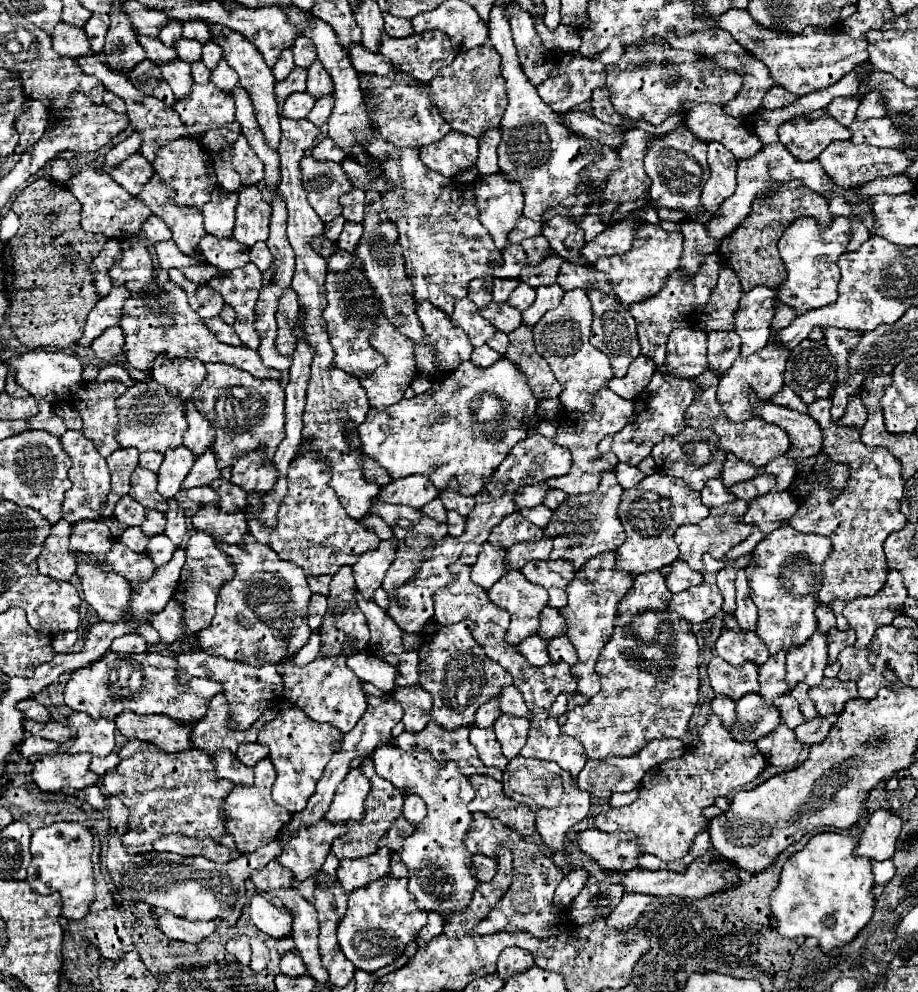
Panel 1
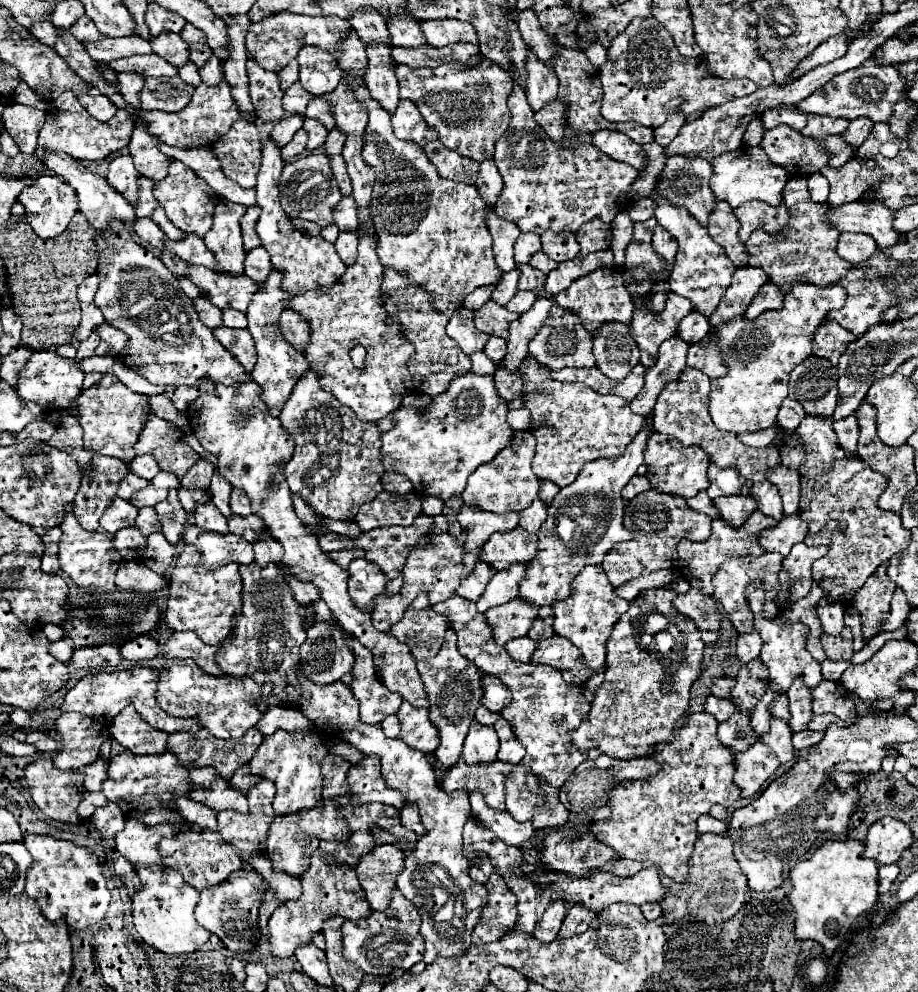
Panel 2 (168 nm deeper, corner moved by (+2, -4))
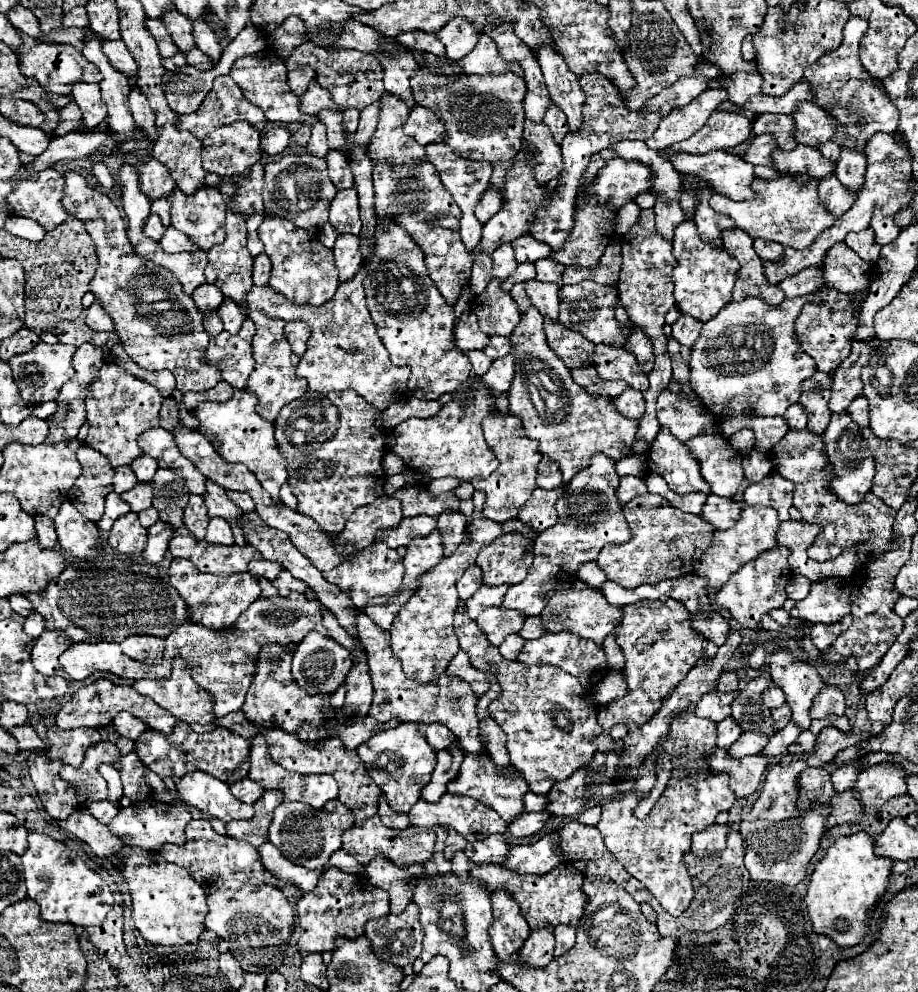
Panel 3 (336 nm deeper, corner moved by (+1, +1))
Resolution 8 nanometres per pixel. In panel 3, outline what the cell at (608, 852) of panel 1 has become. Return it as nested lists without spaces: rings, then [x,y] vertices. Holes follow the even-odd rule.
[[[557,832],[539,838],[533,844],[513,846],[501,866],[517,872],[517,874],[547,874],[555,866],[561,864],[561,858],[553,854],[551,844],[557,840]]]

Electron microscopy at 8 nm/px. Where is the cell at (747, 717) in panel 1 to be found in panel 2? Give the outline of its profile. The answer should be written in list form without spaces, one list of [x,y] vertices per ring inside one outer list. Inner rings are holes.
[[[736,709],[728,721],[718,725],[718,739],[722,745],[732,747],[734,751],[746,751],[758,741],[758,735],[750,727],[750,717]]]

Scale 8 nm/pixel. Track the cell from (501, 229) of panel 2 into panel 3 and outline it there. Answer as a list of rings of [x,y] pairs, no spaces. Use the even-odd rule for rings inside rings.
[[[511,244],[499,246],[497,252],[491,254],[491,258],[493,258],[493,276],[499,280],[509,278],[513,274],[513,270],[517,268],[517,260],[515,260]]]

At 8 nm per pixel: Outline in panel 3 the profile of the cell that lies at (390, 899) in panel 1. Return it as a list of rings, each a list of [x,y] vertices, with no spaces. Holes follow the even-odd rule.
[[[409,904],[399,916],[387,914],[385,918],[369,922],[365,936],[383,962],[393,962],[397,966],[413,964],[419,958],[423,940],[417,904]]]

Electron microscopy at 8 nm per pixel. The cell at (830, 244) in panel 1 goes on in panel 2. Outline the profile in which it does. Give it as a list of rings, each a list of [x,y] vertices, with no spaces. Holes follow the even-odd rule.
[[[792,283],[792,289],[784,297],[784,307],[778,311],[764,311],[760,319],[754,319],[752,323],[740,319],[724,323],[724,327],[716,329],[716,335],[720,339],[720,347],[724,353],[724,361],[728,365],[728,375],[722,379],[712,381],[710,391],[710,417],[714,425],[722,431],[734,431],[734,433],[746,433],[746,431],[762,431],[776,423],[776,413],[780,409],[780,403],[788,395],[788,377],[790,371],[796,367],[796,363],[804,361],[812,353],[812,335],[826,317],[828,311],[840,309],[844,305],[846,291],[842,285],[826,285],[818,287],[812,283]]]

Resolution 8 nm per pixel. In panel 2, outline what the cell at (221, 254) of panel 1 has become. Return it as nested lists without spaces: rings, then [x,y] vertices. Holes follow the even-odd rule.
[[[188,235],[182,241],[172,241],[166,239],[166,247],[174,251],[176,257],[180,257],[186,263],[194,263],[194,265],[204,265],[208,269],[216,269],[216,257],[212,255],[212,251],[204,245],[204,241],[198,235]]]

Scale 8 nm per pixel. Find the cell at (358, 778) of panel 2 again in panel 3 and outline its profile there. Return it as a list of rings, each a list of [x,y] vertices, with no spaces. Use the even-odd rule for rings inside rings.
[[[399,724],[393,730],[375,734],[369,742],[357,748],[359,758],[363,760],[369,776],[387,796],[387,802],[397,812],[409,812],[411,806],[419,800],[421,788],[431,780],[435,770],[435,750],[429,746],[425,736],[419,732],[417,724]]]

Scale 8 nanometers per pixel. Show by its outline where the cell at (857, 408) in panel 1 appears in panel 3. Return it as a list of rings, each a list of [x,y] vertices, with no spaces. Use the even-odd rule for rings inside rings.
[[[847,412],[833,414],[829,428],[823,434],[823,442],[825,442],[825,454],[833,474],[833,482],[829,482],[827,490],[837,494],[837,498],[841,498],[845,504],[861,502],[863,496],[871,490],[871,484],[875,478],[875,460],[867,448],[865,438],[861,436],[859,426],[849,418]]]

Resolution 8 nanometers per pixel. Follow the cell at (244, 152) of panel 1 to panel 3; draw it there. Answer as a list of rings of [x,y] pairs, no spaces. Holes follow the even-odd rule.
[[[233,122],[229,126],[221,126],[203,138],[203,168],[205,172],[217,176],[233,176],[233,174],[247,174],[249,166],[261,160],[259,154],[259,130],[253,130],[247,122]]]

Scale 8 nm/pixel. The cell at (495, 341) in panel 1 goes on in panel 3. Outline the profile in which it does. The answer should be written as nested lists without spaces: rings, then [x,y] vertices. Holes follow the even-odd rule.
[[[493,336],[489,346],[483,350],[491,360],[497,360],[497,358],[503,358],[505,354],[509,354],[509,338],[505,336]]]

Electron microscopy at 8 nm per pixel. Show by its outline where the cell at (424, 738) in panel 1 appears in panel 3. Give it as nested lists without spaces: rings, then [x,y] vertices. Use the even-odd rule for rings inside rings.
[[[465,754],[465,760],[461,764],[461,772],[453,782],[449,782],[447,790],[451,794],[475,798],[477,802],[493,808],[507,824],[511,824],[513,820],[517,820],[519,816],[525,814],[523,796],[529,792],[529,786],[521,778],[521,772],[513,770],[513,766],[510,767],[510,777],[506,777],[493,762],[489,762],[487,754]]]

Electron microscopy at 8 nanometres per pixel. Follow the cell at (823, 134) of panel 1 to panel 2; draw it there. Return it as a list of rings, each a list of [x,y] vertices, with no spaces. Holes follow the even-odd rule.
[[[786,125],[768,129],[760,145],[764,151],[768,151],[768,159],[772,159],[772,163],[788,167],[792,175],[816,173],[830,159],[830,153],[824,149],[822,139],[806,137]]]

